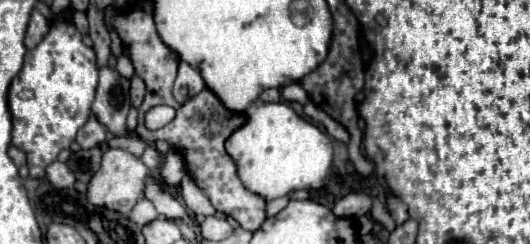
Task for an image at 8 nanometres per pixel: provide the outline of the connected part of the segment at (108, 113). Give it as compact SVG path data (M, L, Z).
M104 65L100 69L100 83L92 103L92 113L114 135L126 135L126 115L130 109L130 81L116 69Z

